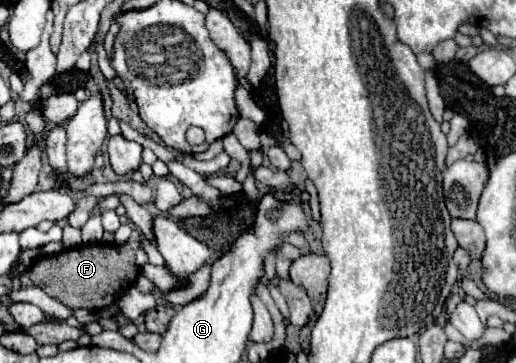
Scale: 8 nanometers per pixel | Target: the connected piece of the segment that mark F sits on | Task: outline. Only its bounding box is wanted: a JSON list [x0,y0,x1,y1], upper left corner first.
[28,231,140,311]

